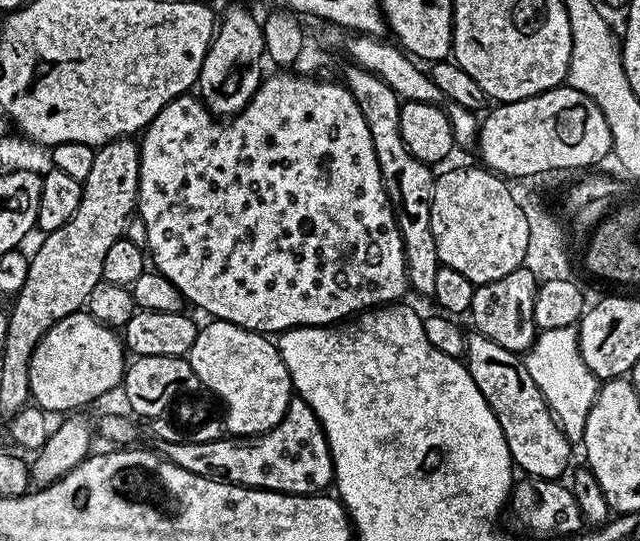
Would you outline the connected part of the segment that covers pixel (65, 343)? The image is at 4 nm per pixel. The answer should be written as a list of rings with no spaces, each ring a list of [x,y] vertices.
[[[86,310],[69,314],[54,324],[33,350],[29,366],[31,400],[48,414],[74,413],[82,404],[91,404],[122,385],[123,356],[125,345],[116,329],[106,328]]]

